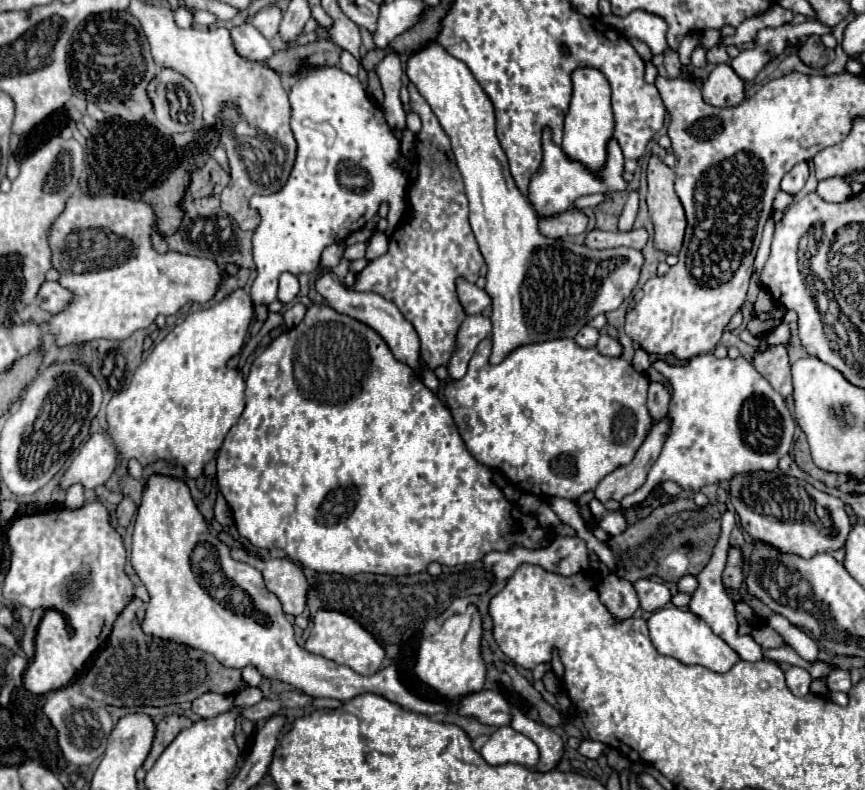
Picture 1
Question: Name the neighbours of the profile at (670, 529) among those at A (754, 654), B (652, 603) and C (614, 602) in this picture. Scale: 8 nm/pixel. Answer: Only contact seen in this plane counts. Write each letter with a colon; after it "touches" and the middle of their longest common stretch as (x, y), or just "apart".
A: touches (714, 546)
B: touches (644, 577)
C: touches (623, 577)

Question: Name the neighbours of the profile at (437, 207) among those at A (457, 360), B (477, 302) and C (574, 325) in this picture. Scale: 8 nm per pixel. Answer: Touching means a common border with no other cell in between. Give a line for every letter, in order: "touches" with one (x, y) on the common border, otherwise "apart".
A: touches (455, 340)
B: touches (456, 291)
C: touches (455, 165)

